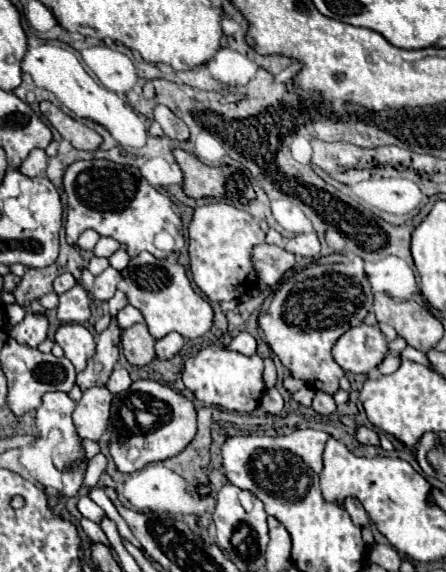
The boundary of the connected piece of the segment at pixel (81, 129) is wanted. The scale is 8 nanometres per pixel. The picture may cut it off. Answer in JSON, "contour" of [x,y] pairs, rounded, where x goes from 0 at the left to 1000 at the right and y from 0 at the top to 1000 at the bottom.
{"contour":[[[94,178],[90,196],[103,203],[103,210],[135,231],[143,245],[152,245],[175,262],[215,262],[229,252],[229,238],[188,220],[184,213],[148,203],[135,189],[126,189],[117,178]]]}

